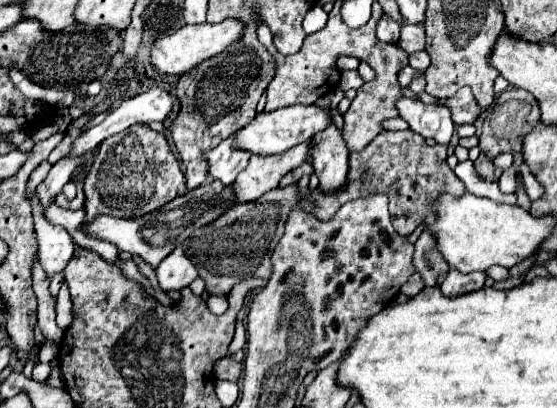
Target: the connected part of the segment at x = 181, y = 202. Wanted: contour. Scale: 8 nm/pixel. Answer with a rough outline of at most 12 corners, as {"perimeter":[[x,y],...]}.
{"perimeter":[[207,182],[141,218],[99,214],[87,236],[157,268],[193,230],[233,208]]}

